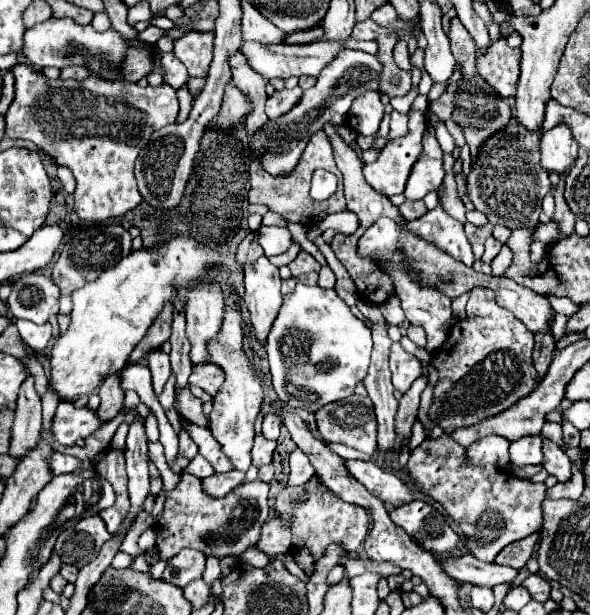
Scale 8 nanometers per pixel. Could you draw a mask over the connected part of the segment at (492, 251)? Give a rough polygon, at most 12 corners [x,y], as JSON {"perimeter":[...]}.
{"perimeter":[[493,236],[485,242],[483,260],[489,262],[499,254],[501,246]]}

